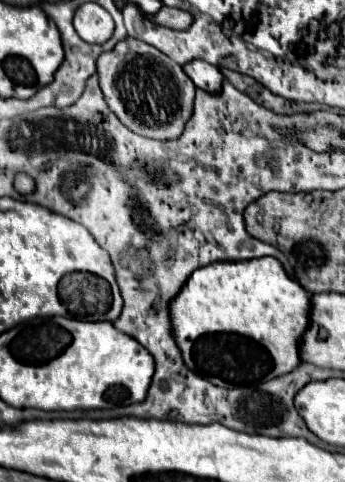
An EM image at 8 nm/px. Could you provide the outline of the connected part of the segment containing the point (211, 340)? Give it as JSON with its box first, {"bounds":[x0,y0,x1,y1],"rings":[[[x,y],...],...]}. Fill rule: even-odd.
{"bounds":[169,258,309,386],"rings":[[[253,258],[253,260],[237,260],[237,262],[213,262],[205,268],[197,268],[189,278],[187,282],[181,286],[181,290],[177,292],[175,298],[171,298],[169,302],[169,322],[171,322],[171,334],[173,334],[173,340],[177,342],[177,348],[181,350],[181,356],[185,360],[185,366],[201,376],[209,376],[211,384],[217,384],[217,386],[225,386],[225,384],[261,384],[261,382],[269,382],[273,378],[279,378],[287,372],[291,372],[301,360],[299,360],[299,352],[297,352],[297,346],[299,346],[299,340],[301,340],[301,334],[303,330],[307,328],[309,324],[309,294],[297,284],[293,282],[283,266],[275,260],[275,258]]]}

